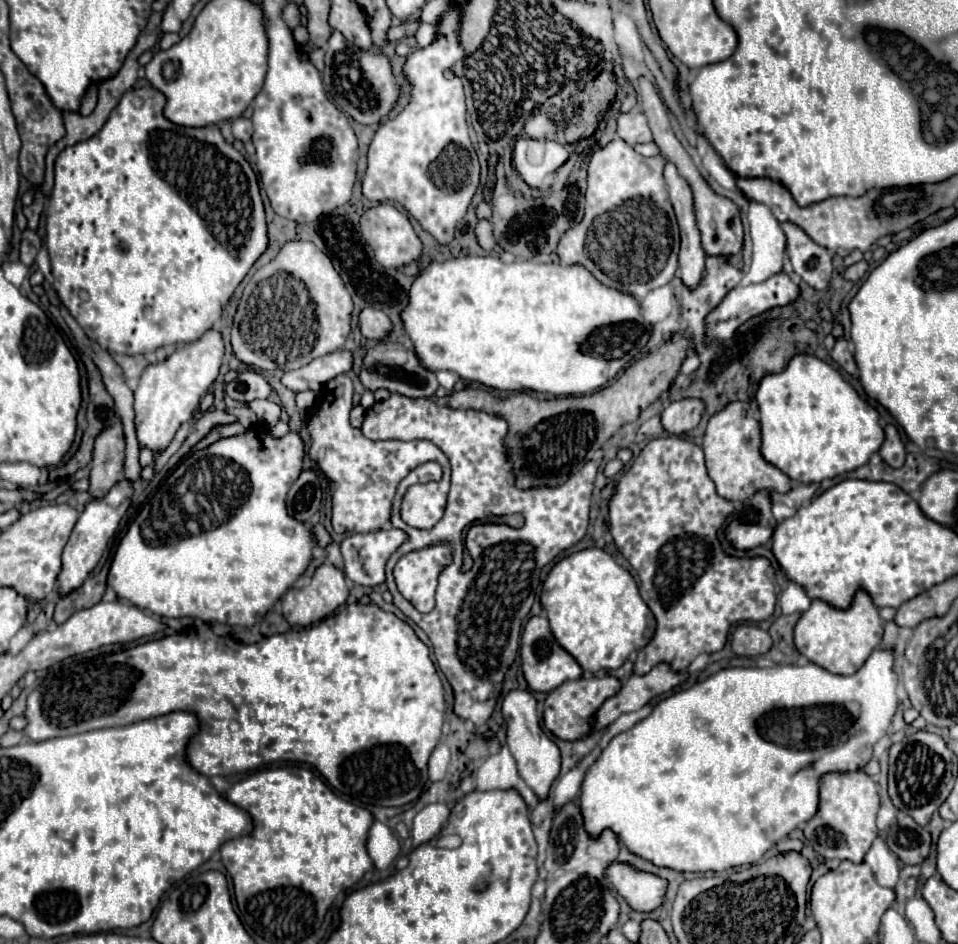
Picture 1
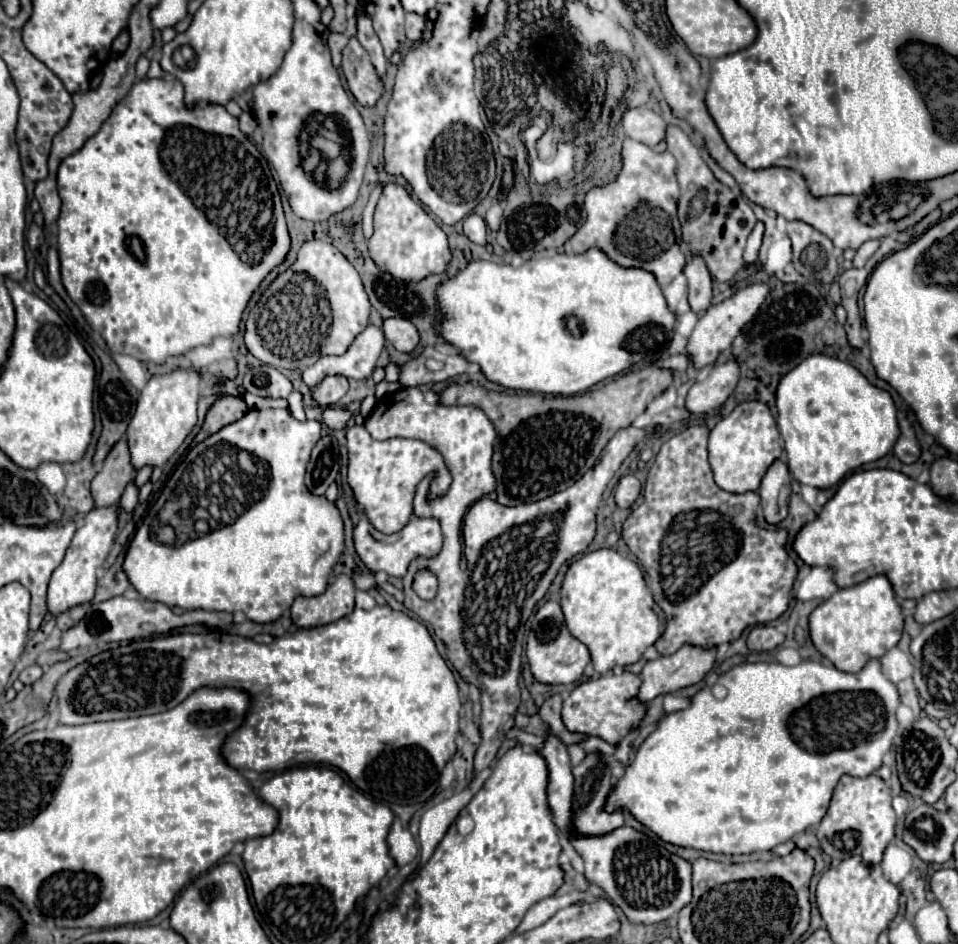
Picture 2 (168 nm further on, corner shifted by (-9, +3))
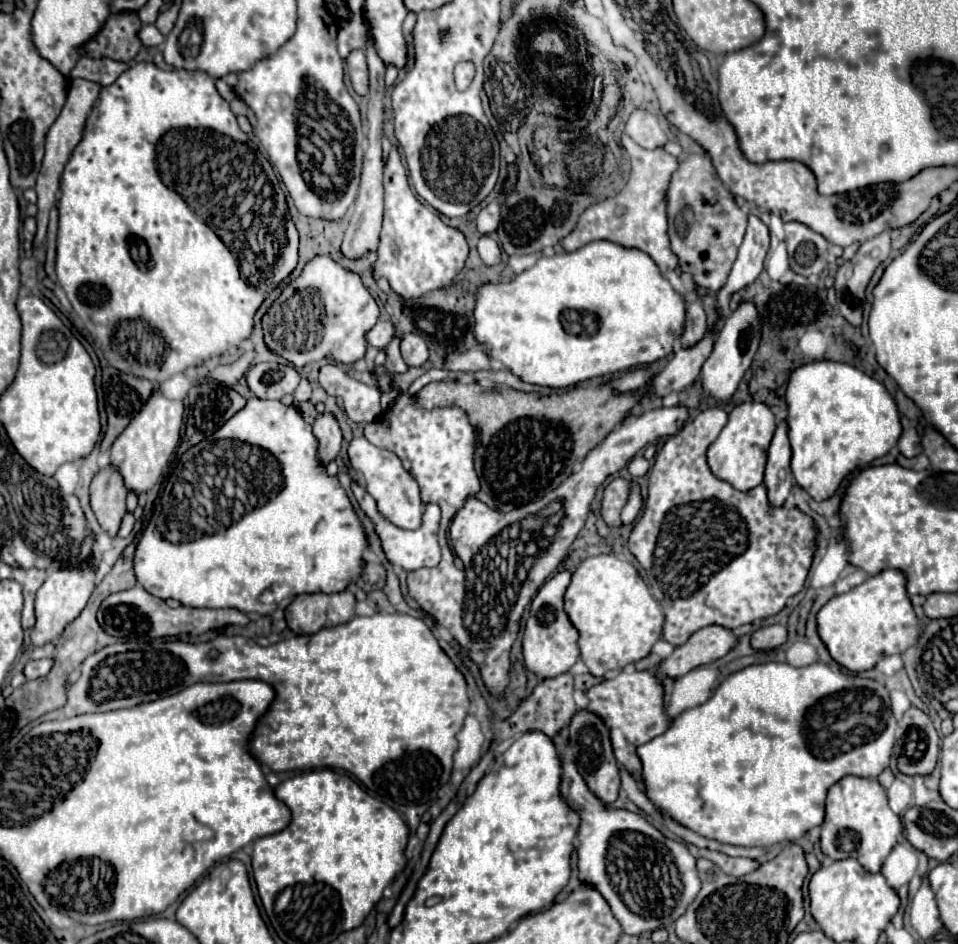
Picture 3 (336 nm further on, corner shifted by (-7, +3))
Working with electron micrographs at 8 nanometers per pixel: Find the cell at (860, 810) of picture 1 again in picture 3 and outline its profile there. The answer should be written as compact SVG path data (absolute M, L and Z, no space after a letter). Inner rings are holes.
M848 775L830 787L826 797L826 817L820 835L822 853L830 859L854 857L866 871L878 873L884 859L896 845L900 833L900 817L888 807L886 789L876 779Z

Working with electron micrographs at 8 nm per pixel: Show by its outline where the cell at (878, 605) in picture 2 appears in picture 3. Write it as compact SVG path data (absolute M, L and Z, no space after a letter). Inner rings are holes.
M884 569L848 593L832 597L818 611L818 635L832 659L852 673L872 669L882 655L904 653L918 639L918 621L906 595L906 579L896 569Z

